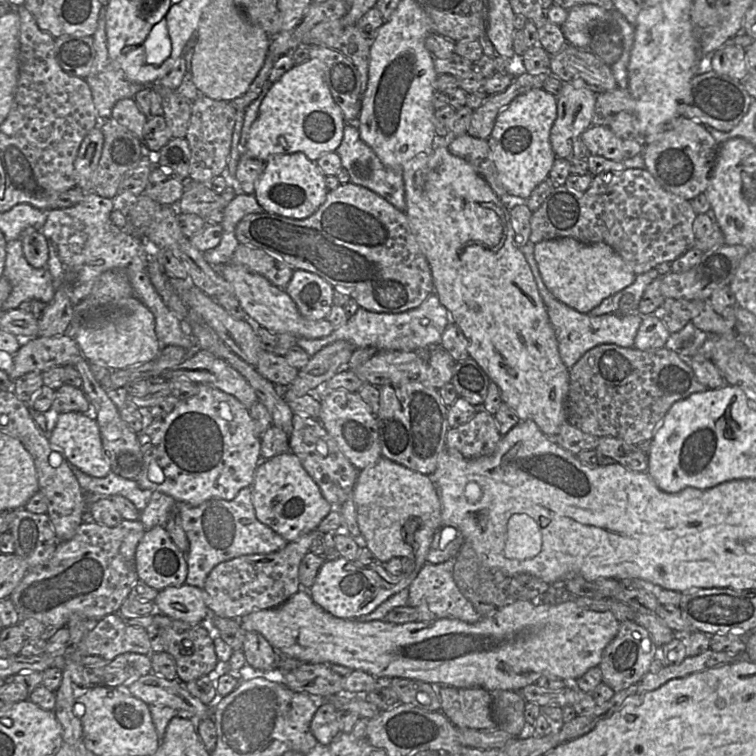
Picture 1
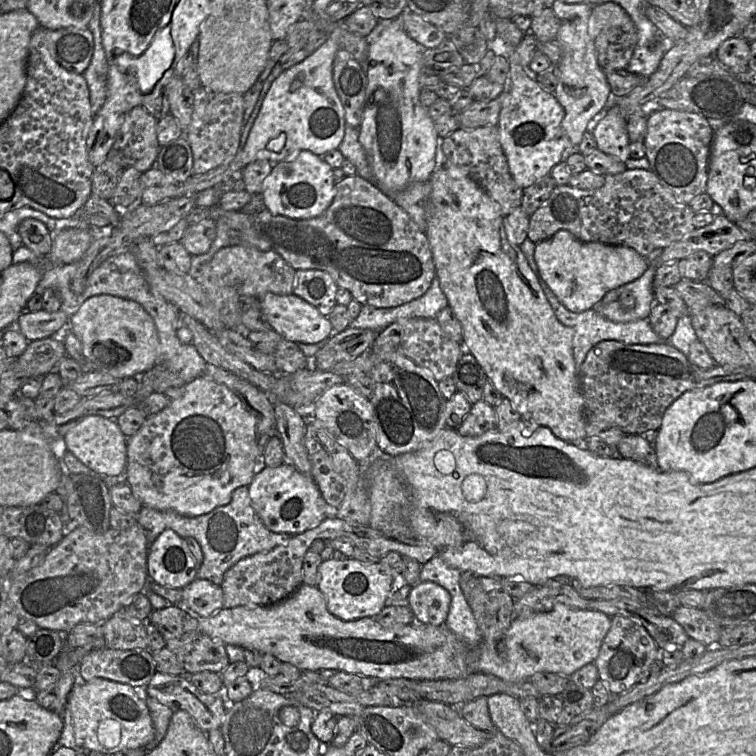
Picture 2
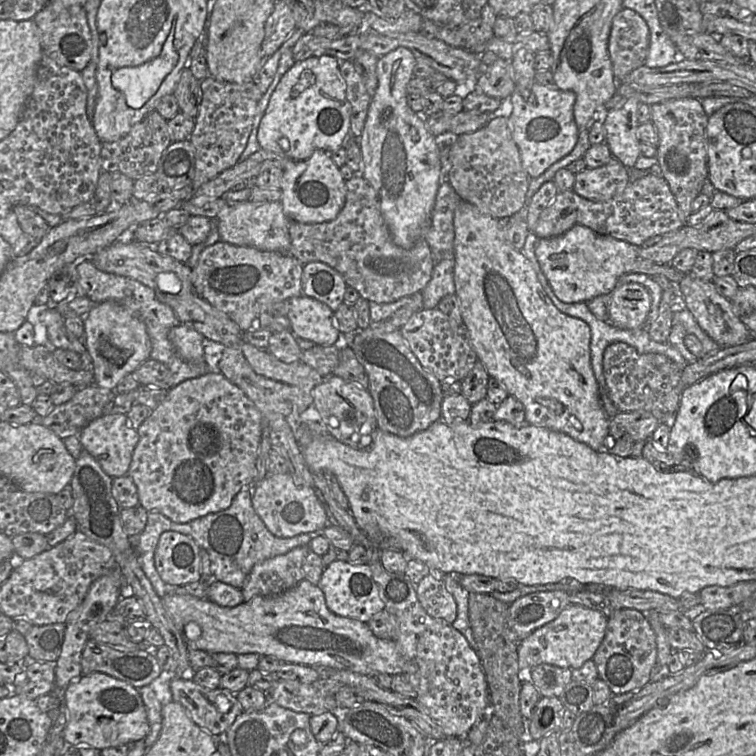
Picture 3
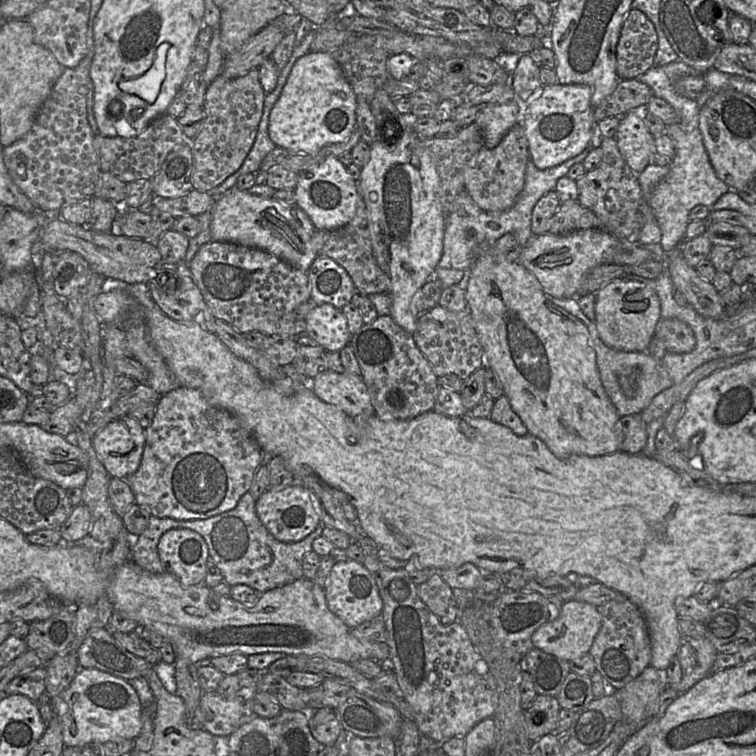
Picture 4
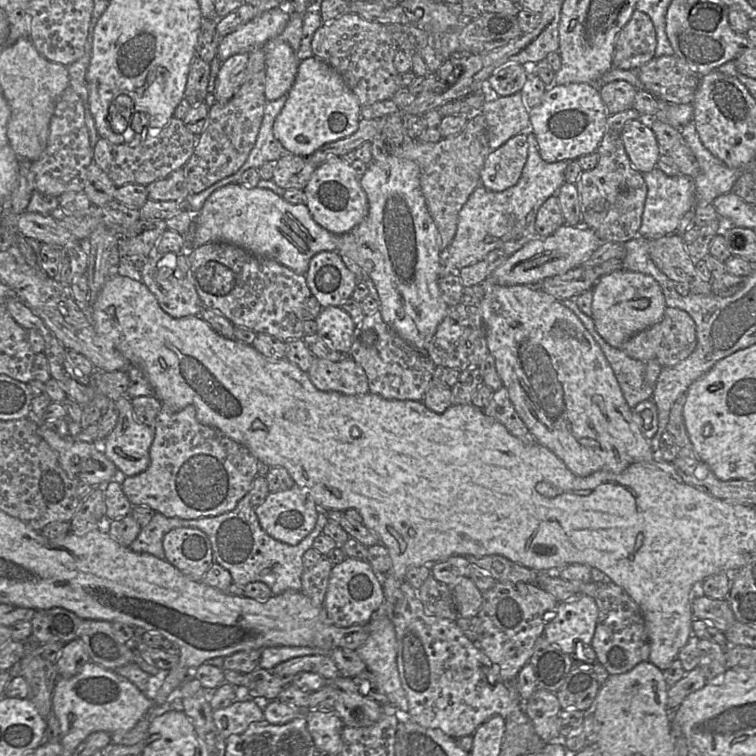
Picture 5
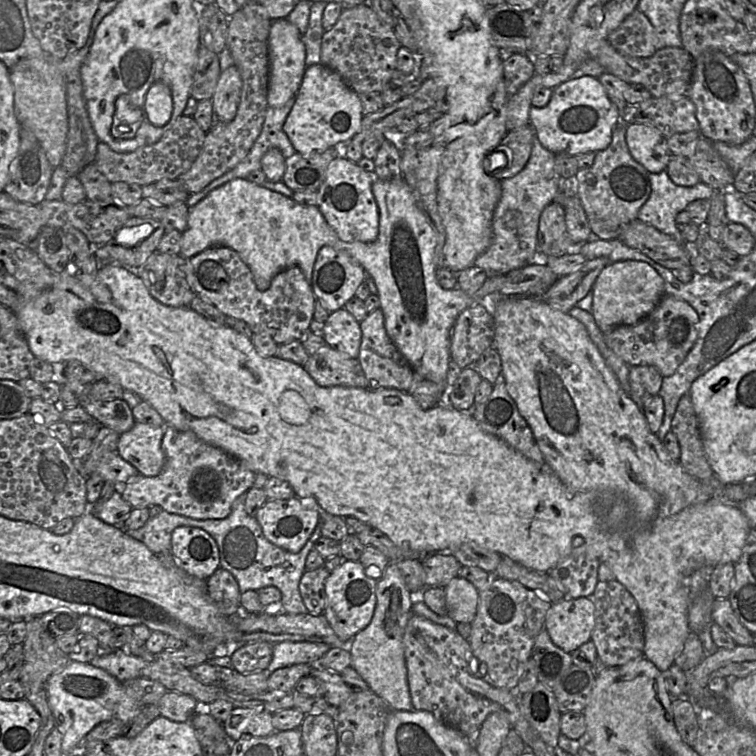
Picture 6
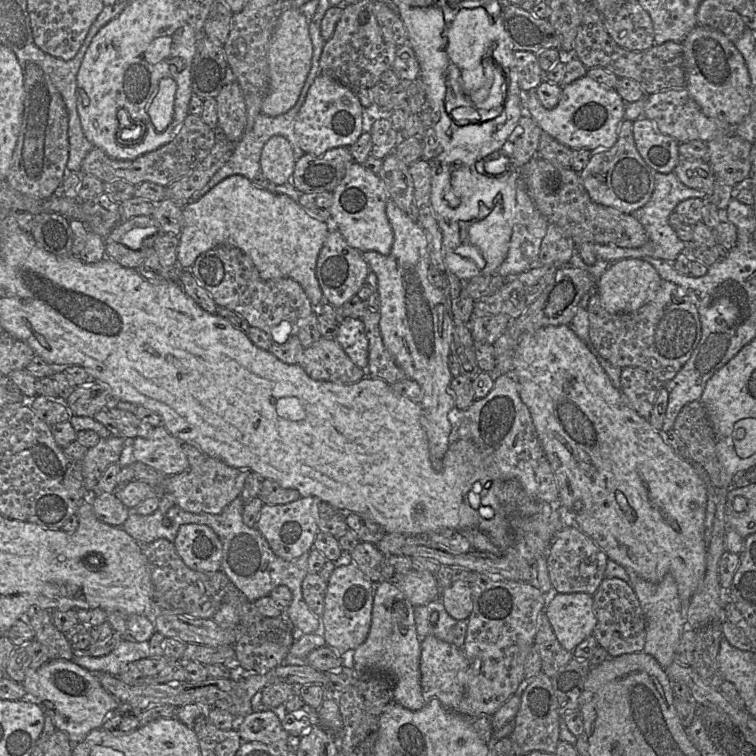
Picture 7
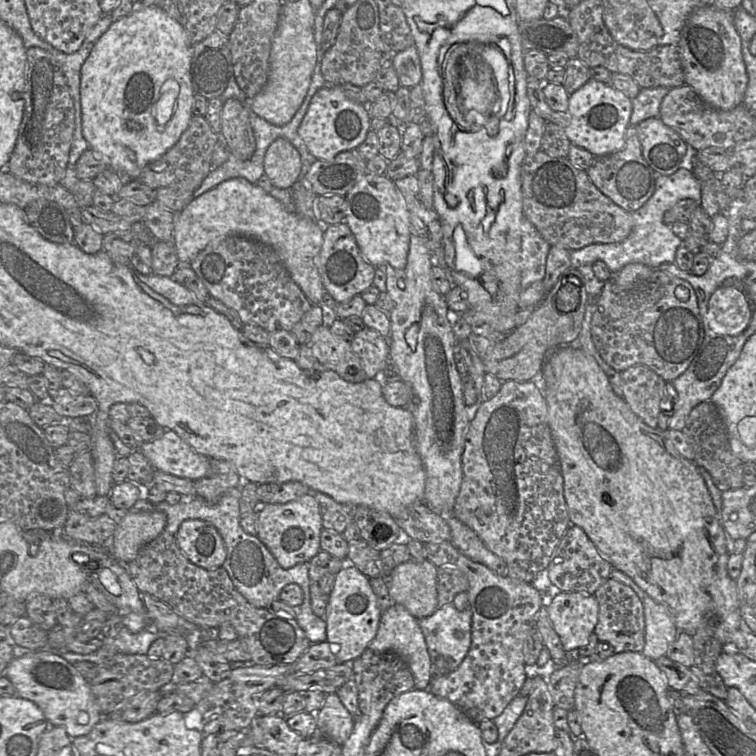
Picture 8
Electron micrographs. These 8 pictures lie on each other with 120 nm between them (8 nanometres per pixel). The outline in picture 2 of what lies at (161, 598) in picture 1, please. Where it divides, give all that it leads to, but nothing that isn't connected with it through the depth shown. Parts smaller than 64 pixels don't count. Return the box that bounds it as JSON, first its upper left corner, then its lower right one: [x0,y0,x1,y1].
[175,578,223,618]

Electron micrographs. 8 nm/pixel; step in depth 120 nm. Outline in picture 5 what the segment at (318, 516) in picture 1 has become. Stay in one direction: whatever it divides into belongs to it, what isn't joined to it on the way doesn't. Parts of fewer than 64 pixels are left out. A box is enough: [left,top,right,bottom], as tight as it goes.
[255,484,320,545]

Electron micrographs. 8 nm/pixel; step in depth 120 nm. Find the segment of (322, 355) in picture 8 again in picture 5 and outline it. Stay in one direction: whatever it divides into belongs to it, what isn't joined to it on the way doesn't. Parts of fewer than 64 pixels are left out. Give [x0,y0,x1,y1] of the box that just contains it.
[307,356,369,395]

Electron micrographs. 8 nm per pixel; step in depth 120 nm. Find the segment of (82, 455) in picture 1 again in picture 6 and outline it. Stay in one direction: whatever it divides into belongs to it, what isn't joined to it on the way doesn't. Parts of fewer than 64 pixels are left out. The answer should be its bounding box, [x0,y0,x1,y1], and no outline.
[117,422,165,477]

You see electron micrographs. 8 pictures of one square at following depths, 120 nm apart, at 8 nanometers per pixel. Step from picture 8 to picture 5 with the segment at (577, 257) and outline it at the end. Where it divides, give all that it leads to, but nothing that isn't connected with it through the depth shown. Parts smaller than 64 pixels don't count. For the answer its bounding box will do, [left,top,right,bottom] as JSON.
[638,167,696,239]

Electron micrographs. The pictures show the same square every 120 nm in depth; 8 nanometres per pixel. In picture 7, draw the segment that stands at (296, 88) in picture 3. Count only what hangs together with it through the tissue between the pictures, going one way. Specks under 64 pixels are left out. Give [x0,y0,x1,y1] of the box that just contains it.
[294,74,363,155]

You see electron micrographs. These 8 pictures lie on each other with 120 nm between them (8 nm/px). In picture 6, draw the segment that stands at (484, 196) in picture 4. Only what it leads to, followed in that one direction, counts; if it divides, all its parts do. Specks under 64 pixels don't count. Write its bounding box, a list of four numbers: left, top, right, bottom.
[493,123,535,181]

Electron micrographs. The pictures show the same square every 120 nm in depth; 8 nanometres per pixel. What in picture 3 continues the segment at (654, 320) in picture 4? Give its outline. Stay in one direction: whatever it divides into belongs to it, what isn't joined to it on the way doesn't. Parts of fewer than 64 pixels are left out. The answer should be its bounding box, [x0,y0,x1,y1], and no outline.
[608,283,651,329]

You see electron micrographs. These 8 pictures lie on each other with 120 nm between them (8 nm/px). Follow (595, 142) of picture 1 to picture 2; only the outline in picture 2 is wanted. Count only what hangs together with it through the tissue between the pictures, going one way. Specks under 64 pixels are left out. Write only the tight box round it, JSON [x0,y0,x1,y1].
[593,105,630,162]

